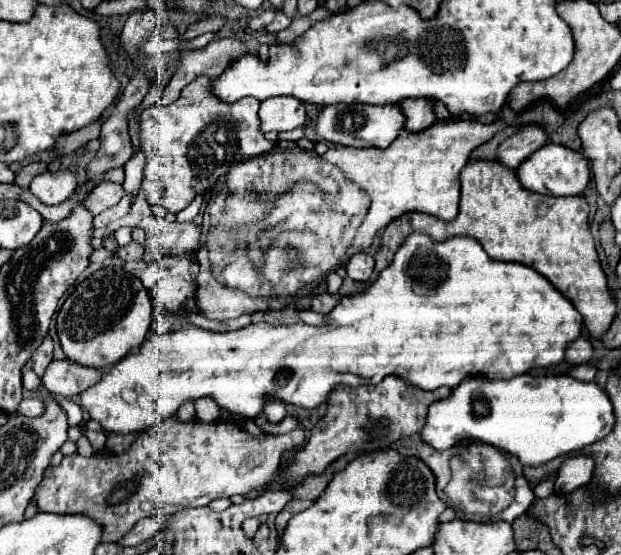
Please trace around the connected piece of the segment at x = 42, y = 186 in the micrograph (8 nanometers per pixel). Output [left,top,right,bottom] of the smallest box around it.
[31,171,77,205]

